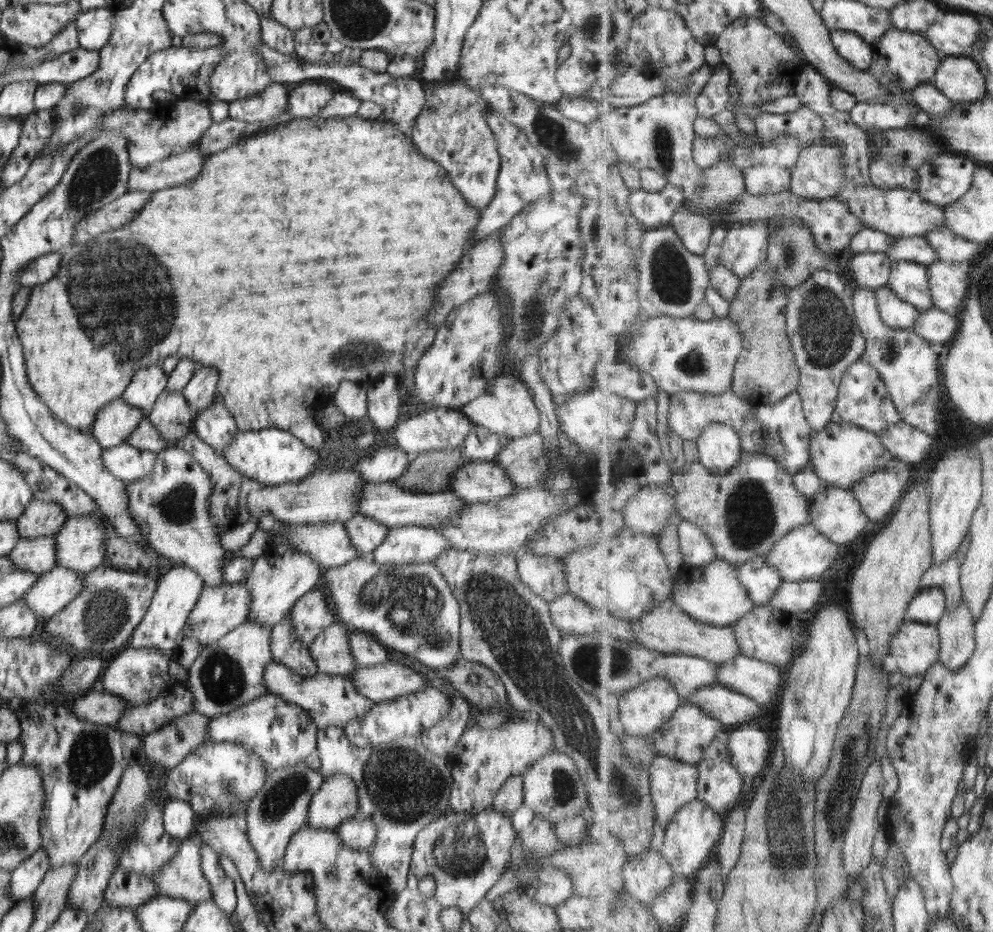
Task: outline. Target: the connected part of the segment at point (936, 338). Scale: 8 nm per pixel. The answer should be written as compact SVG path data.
M937 307L922 312L922 319L914 328L919 335L940 345L945 342L954 342L961 331L961 320L958 315L954 316Z

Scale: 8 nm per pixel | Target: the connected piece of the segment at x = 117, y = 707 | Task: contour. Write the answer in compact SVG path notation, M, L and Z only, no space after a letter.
M92 691L92 694L88 693L88 696L84 693L84 698L79 696L71 710L78 720L115 726L128 710L128 703L111 692Z

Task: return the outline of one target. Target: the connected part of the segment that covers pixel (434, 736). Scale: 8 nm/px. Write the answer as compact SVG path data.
M450 696L450 711L446 715L446 719L438 722L438 725L424 731L420 736L420 742L432 753L441 757L448 757L453 754L454 746L457 746L458 738L465 733L468 726L468 718L470 718L471 705L464 696Z

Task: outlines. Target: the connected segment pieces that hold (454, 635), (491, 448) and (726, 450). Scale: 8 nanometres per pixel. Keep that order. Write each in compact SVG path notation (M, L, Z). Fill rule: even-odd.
M370 556L359 557L342 566L323 568L319 586L320 589L325 590L338 622L346 624L353 630L370 633L388 649L408 654L422 664L439 671L445 670L459 660L460 605L435 563L406 564L396 567L380 565Z
M473 423L460 450L472 461L495 462L496 456L509 443L510 438L490 432L487 428Z
M714 423L698 440L701 462L714 474L728 474L743 459L745 446L739 430L726 423Z

